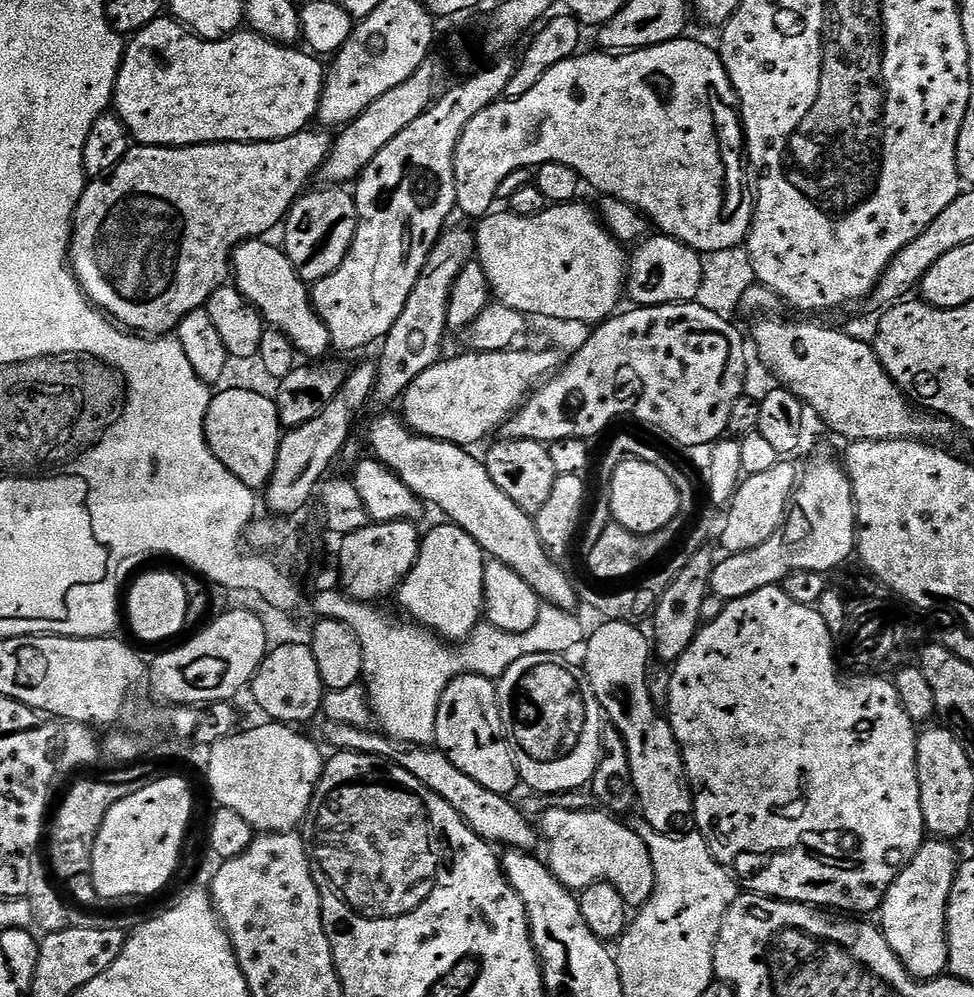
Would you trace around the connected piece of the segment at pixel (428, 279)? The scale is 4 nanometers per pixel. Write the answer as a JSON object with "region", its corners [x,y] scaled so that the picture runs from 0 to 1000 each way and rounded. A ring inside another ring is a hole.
{"region":[[[484,228],[463,229],[452,234],[452,240],[437,259],[437,267],[433,267],[433,275],[429,275],[429,283],[425,283],[425,291],[421,291],[421,299],[417,299],[417,307],[413,307],[413,315],[409,315],[409,323],[400,327],[392,342],[394,350],[388,356],[388,379],[381,400],[383,406],[402,405],[406,401],[408,404],[429,375],[441,371],[441,367],[454,360],[455,353],[452,352],[456,349],[456,336],[462,333],[462,295],[470,275],[474,275],[489,251],[489,238]]]}

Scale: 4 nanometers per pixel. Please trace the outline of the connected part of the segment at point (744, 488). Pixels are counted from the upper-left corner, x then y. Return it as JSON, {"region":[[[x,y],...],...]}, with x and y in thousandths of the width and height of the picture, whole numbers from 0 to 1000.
{"region":[[[805,459],[782,475],[765,476],[761,480],[746,509],[747,519],[737,534],[737,542],[739,538],[739,546],[744,550],[744,555],[772,553],[782,548],[805,525],[819,484],[819,469],[817,471],[813,463],[812,460]]]}

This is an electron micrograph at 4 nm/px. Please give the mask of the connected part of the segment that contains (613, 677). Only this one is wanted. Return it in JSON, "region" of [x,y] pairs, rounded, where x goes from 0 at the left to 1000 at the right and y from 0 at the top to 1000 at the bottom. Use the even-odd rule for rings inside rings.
{"region":[[[636,620],[625,621],[612,635],[603,639],[605,652],[599,668],[604,675],[604,683],[616,705],[615,713],[625,718],[626,726],[638,734],[646,756],[646,768],[649,773],[649,789],[653,791],[656,813],[661,813],[660,825],[667,827],[685,839],[698,837],[713,818],[710,788],[706,776],[702,773],[702,758],[698,755],[698,745],[694,743],[692,732],[687,728],[679,711],[669,703],[667,696],[667,669],[665,661],[670,661],[671,654],[667,642],[656,634],[652,625]]]}

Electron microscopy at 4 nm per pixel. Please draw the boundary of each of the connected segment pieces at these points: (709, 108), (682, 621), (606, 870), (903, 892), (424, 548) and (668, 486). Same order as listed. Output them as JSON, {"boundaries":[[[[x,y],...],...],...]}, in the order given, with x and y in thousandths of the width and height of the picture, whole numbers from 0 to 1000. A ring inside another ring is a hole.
{"boundaries":[[[[699,38],[689,40],[682,45],[677,44],[670,48],[655,48],[640,54],[625,54],[620,50],[611,50],[605,56],[592,54],[573,62],[566,70],[561,70],[556,82],[536,94],[536,98],[523,100],[514,98],[508,104],[504,104],[499,110],[495,110],[478,126],[474,138],[468,147],[466,158],[466,179],[468,180],[468,207],[474,214],[488,219],[496,219],[506,212],[510,204],[509,192],[516,180],[534,170],[549,171],[561,162],[577,162],[577,166],[585,166],[595,177],[601,186],[616,192],[617,198],[629,197],[649,205],[665,218],[670,226],[674,225],[683,237],[690,237],[698,241],[704,247],[708,247],[714,253],[726,255],[733,252],[749,251],[751,248],[761,248],[767,242],[768,230],[772,227],[772,215],[774,212],[771,204],[764,205],[764,169],[766,173],[766,145],[764,142],[764,126],[760,119],[760,113],[756,107],[758,101],[756,92],[739,60],[739,53],[734,47],[726,48],[715,40]]],[[[727,552],[716,553],[719,555],[698,575],[695,573],[691,577],[688,588],[678,597],[678,602],[671,611],[671,621],[668,623],[669,630],[674,633],[671,654],[675,659],[679,658],[687,664],[693,664],[698,661],[698,658],[704,656],[704,652],[713,644],[715,635],[721,629],[719,621],[721,604],[729,597],[728,586],[733,569],[733,559],[723,553]]],[[[567,810],[555,822],[552,822],[552,835],[563,846],[561,866],[563,872],[585,893],[599,893],[607,887],[628,887],[639,897],[641,906],[646,912],[656,913],[665,906],[665,902],[674,892],[674,874],[669,868],[669,854],[663,845],[654,837],[652,829],[640,826],[640,821],[625,816],[623,813],[594,814],[591,810]]],[[[950,842],[935,865],[922,877],[901,912],[902,930],[918,957],[940,983],[959,983],[973,975],[973,902],[984,862],[976,846]]],[[[463,524],[455,525],[432,541],[427,566],[411,587],[409,599],[426,625],[443,630],[457,643],[476,644],[495,622],[499,556],[478,532]]],[[[641,459],[628,473],[628,486],[624,489],[624,506],[628,509],[627,521],[643,532],[662,538],[668,534],[679,534],[692,519],[699,517],[698,501],[700,494],[694,484],[676,467],[667,467],[667,463],[659,463]]]]}

